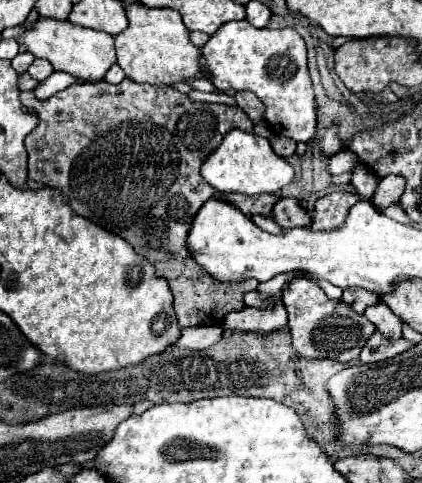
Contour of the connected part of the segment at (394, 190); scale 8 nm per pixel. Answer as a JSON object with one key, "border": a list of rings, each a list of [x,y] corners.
{"border":[[[389,174],[383,180],[379,180],[379,186],[373,194],[373,202],[377,208],[387,208],[391,204],[397,204],[405,190],[405,178]]]}

